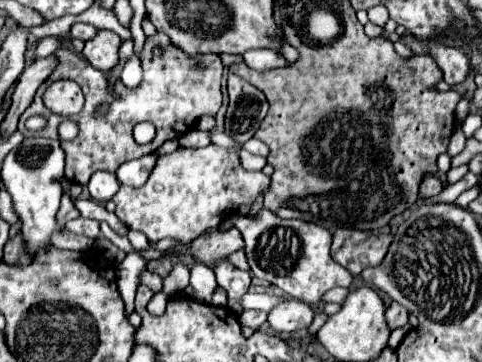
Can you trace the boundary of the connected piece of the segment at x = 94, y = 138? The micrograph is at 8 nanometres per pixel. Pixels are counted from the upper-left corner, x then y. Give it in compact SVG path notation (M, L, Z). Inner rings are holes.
M157 32L155 36L145 40L145 48L141 52L141 62L143 62L143 82L139 88L129 90L125 88L121 82L117 82L113 86L113 90L107 84L107 76L101 70L95 70L89 62L81 60L79 56L71 54L69 50L59 48L55 52L55 56L59 58L59 66L55 68L55 72L39 86L31 106L21 114L19 118L19 132L23 134L25 128L25 120L31 114L41 114L47 118L47 126L43 130L39 130L33 136L43 136L43 138L57 138L57 126L65 120L63 116L51 112L49 108L45 108L43 104L43 92L55 82L55 80L63 80L69 78L73 82L77 82L83 90L85 96L85 106L79 114L71 116L71 120L75 120L79 124L79 136L71 142L61 142L61 148L65 150L67 156L67 172L65 178L69 182L77 182L77 184L87 184L93 172L115 172L123 162L127 160L135 160L141 158L145 154L151 154L155 148L159 148L165 140L181 136L185 132L189 132L197 118L203 114L217 114L219 106L221 106L221 72L223 72L223 64L221 58L215 54L205 54L203 60L197 60L195 56L187 56L185 52L179 52L179 48L175 48L167 36L163 36L161 32ZM153 46L161 46L165 52L163 56L155 56L151 50ZM195 62L205 62L207 68L205 72L193 72L193 64ZM97 104L109 104L109 112L105 116L93 116L93 110ZM139 122L151 122L157 130L155 138L149 144L137 144L133 138L133 128Z

